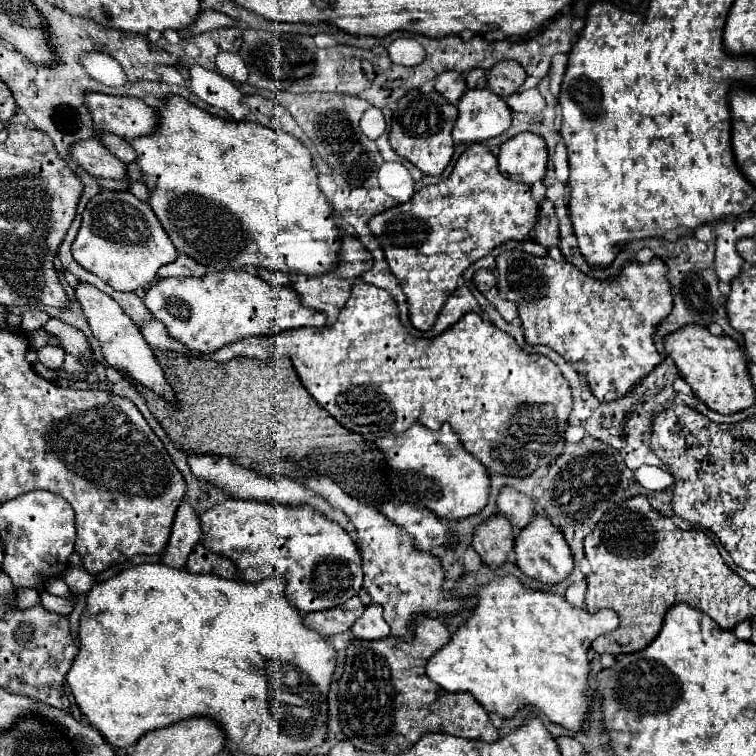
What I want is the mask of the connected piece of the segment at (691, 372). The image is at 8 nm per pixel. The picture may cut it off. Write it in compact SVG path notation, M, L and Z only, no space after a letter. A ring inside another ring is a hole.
M684 325L664 337L664 349L680 371L680 377L692 387L694 395L718 413L736 413L752 405L754 385L746 371L746 357L738 343L726 335L712 335L706 327Z

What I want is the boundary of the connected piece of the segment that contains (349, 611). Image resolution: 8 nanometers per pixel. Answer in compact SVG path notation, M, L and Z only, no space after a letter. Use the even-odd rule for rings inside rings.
M352 597L348 603L326 609L326 611L316 611L316 613L306 613L304 615L304 625L322 637L330 637L336 633L344 633L352 627L352 623L362 615L364 603L360 597Z

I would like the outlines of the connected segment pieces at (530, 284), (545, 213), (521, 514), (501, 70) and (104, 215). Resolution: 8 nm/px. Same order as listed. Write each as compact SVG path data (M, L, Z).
M506 249L496 257L496 271L498 293L500 297L516 303L526 341L532 345L550 345L554 351L558 351L578 373L588 377L588 385L598 399L612 401L620 395L626 395L638 379L648 375L648 371L660 363L652 335L654 327L672 309L672 295L664 277L668 269L662 259L652 257L648 263L626 261L616 277L594 279L564 259L554 261L548 255L532 257L520 249Z
M544 199L540 203L538 221L536 221L536 227L534 227L534 237L546 249L558 245L558 219L556 219L556 213L554 213L554 205L548 199Z
M502 487L498 493L498 511L504 513L516 529L522 529L534 515L534 503L520 491L512 487Z
M500 61L488 71L486 87L500 97L508 97L520 89L526 79L526 71L516 61Z
M100 191L84 209L82 227L72 243L74 259L116 291L136 291L156 279L162 265L176 261L176 247L154 211L128 191Z

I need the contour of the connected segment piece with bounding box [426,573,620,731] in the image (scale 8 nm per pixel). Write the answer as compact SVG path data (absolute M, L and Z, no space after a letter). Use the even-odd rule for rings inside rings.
M508 573L476 587L474 609L470 611L466 623L452 633L450 641L428 659L426 675L448 693L470 691L488 713L494 711L500 717L512 717L520 705L530 703L534 707L540 707L550 721L576 731L582 727L590 705L586 695L590 643L596 637L614 631L618 623L620 619L612 609L588 613L586 609L578 609L568 603L562 595L528 589L514 575Z

